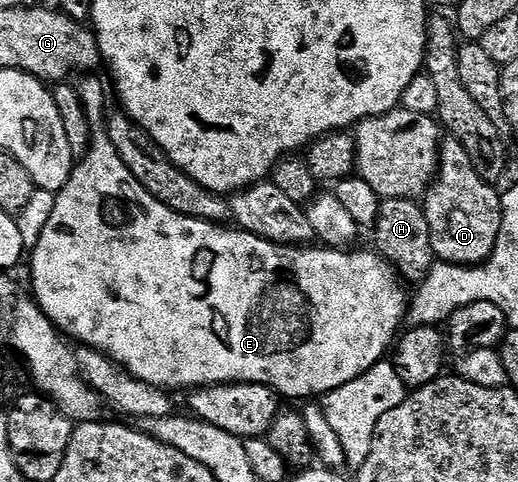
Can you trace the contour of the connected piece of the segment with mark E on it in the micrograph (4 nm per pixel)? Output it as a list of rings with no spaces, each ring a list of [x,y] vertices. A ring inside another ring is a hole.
[[[83,75],[77,81],[79,98],[91,124],[91,147],[84,157],[78,158],[77,164],[72,168],[71,177],[55,198],[55,206],[48,223],[41,231],[34,249],[29,253],[32,289],[30,292],[33,294],[35,304],[51,320],[52,326],[62,331],[68,338],[76,337],[77,340],[83,341],[79,343],[84,346],[104,353],[106,357],[129,370],[138,381],[168,391],[176,391],[175,389],[190,391],[205,385],[257,383],[270,385],[276,394],[284,398],[287,396],[315,399],[357,379],[357,375],[365,375],[369,367],[373,367],[388,356],[400,332],[399,324],[401,326],[404,324],[409,293],[408,290],[403,290],[404,282],[400,280],[395,270],[378,253],[374,251],[351,253],[355,251],[350,248],[332,249],[312,247],[310,244],[278,245],[252,233],[246,233],[244,229],[238,227],[226,229],[228,227],[226,224],[193,219],[165,207],[165,203],[153,199],[153,195],[149,195],[149,191],[145,191],[145,187],[141,187],[141,183],[133,179],[129,167],[125,167],[121,155],[117,155],[117,147],[113,147],[113,139],[109,139],[105,128],[109,89],[108,86],[107,89],[103,86],[101,78],[95,76],[99,75]]]

